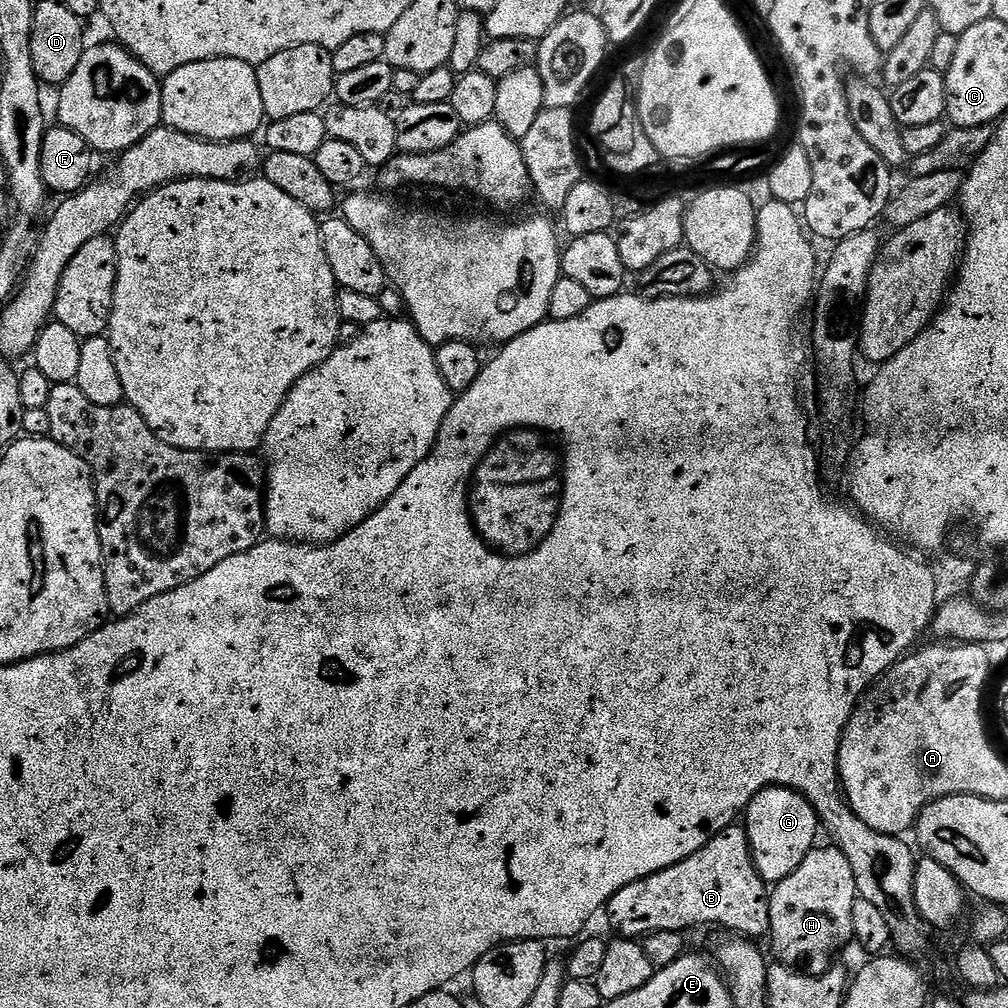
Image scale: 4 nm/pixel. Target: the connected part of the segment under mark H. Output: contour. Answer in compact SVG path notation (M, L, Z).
M817 846L813 848L806 858L802 858L802 866L794 870L786 878L782 878L771 889L768 897L770 906L770 920L768 936L772 940L772 948L776 951L775 959L788 968L803 970L814 976L821 976L829 968L833 967L832 955L839 948L844 948L852 940L851 911L854 910L856 895L856 883L854 882L854 870L850 870L850 862L846 862L846 854L835 846Z

